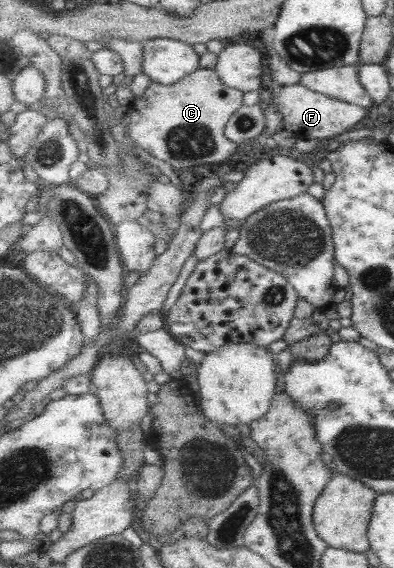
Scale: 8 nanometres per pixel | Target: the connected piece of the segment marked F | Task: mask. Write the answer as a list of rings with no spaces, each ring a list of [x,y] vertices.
[[[301,83],[294,85],[273,84],[270,89],[272,90],[272,100],[283,115],[283,130],[291,130],[300,139],[321,138],[328,141],[328,138],[366,124],[368,109],[364,106],[345,102],[343,99],[331,98],[329,95],[311,90]]]

